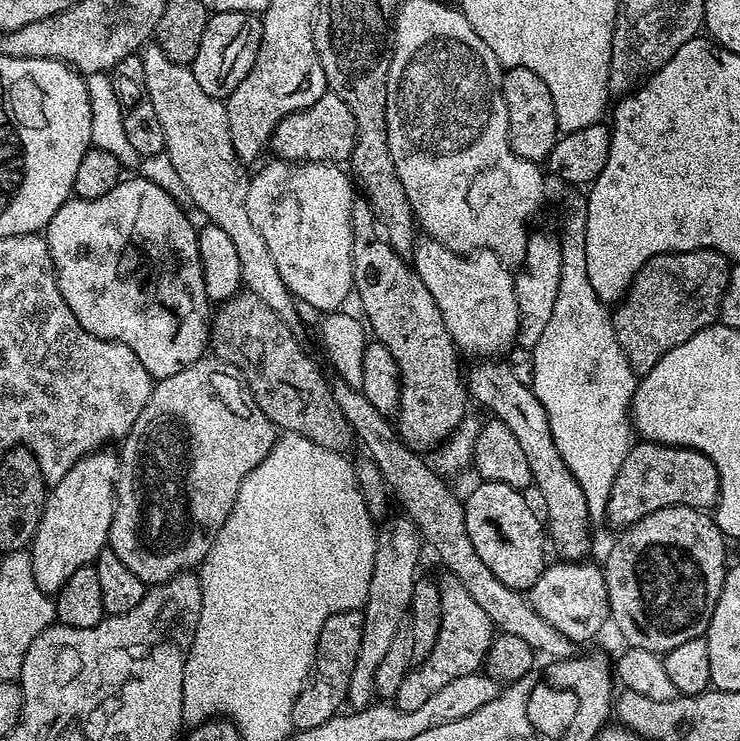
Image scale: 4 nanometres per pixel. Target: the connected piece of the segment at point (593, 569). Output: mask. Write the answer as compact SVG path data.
M555 562L545 567L543 574L534 582L530 599L534 610L550 624L554 630L566 634L566 638L583 642L592 640L609 623L608 591L604 581L604 570L599 563Z

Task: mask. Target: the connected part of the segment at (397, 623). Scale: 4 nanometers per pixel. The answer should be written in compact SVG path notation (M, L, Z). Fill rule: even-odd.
M404 514L398 515L397 520L392 520L388 525L381 527L376 541L376 553L374 554L374 570L370 578L370 590L362 609L364 613L364 625L362 626L362 646L358 646L358 662L354 662L354 674L350 674L350 690L348 691L347 703L353 709L367 708L374 700L374 674L382 658L386 656L389 646L394 639L394 634L405 627L410 598L414 594L414 586L418 579L416 567L420 564L420 548L422 549L422 537L420 529L412 523Z

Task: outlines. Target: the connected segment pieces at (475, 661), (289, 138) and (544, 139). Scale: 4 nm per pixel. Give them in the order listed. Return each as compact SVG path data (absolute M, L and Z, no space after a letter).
M445 575L439 581L442 594L442 630L438 630L438 642L434 642L434 650L425 660L419 661L409 671L406 678L402 678L402 686L398 686L398 694L394 698L397 708L418 710L429 698L438 694L442 686L454 682L454 678L462 678L462 674L481 671L484 656L494 639L494 626L490 618L486 618L486 610L466 594L466 586L455 580L453 576Z
M324 92L314 106L306 110L298 110L282 122L272 131L270 141L271 155L278 160L290 160L298 164L340 164L352 159L354 142L356 141L356 127L354 126L354 114L350 114L350 106L338 98L338 94Z
M509 68L503 73L500 89L506 102L508 137L514 154L527 160L547 161L550 150L554 150L558 139L558 125L554 114L554 98L550 98L546 82L542 82L542 78L534 74L534 70Z

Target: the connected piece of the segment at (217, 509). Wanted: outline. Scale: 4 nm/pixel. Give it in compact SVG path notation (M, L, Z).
M208 354L186 366L186 370L155 381L138 422L122 441L124 449L118 452L120 471L116 473L116 505L107 547L142 578L145 586L161 584L179 572L195 569L206 558L226 518L230 518L246 474L270 454L277 439L276 425L262 414L262 406L254 402L244 377L225 360Z

